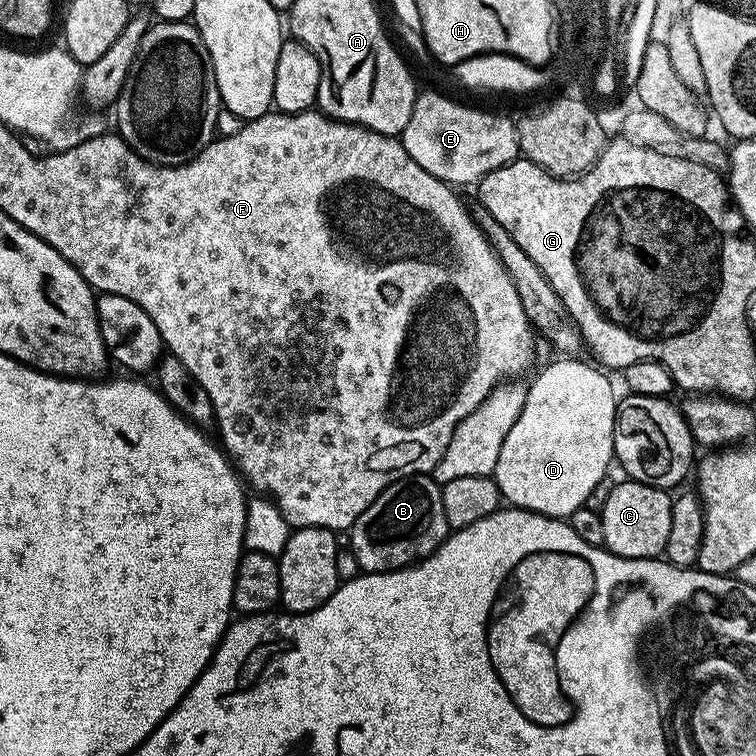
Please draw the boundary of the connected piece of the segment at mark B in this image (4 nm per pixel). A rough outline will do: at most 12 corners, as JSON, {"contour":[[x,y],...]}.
{"contour":[[431,475],[392,481],[352,523],[365,573],[410,568],[450,534]]}

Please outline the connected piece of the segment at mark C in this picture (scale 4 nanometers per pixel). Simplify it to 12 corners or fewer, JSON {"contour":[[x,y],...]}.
{"contour":[[631,478],[601,509],[616,556],[664,556],[673,497]]}

